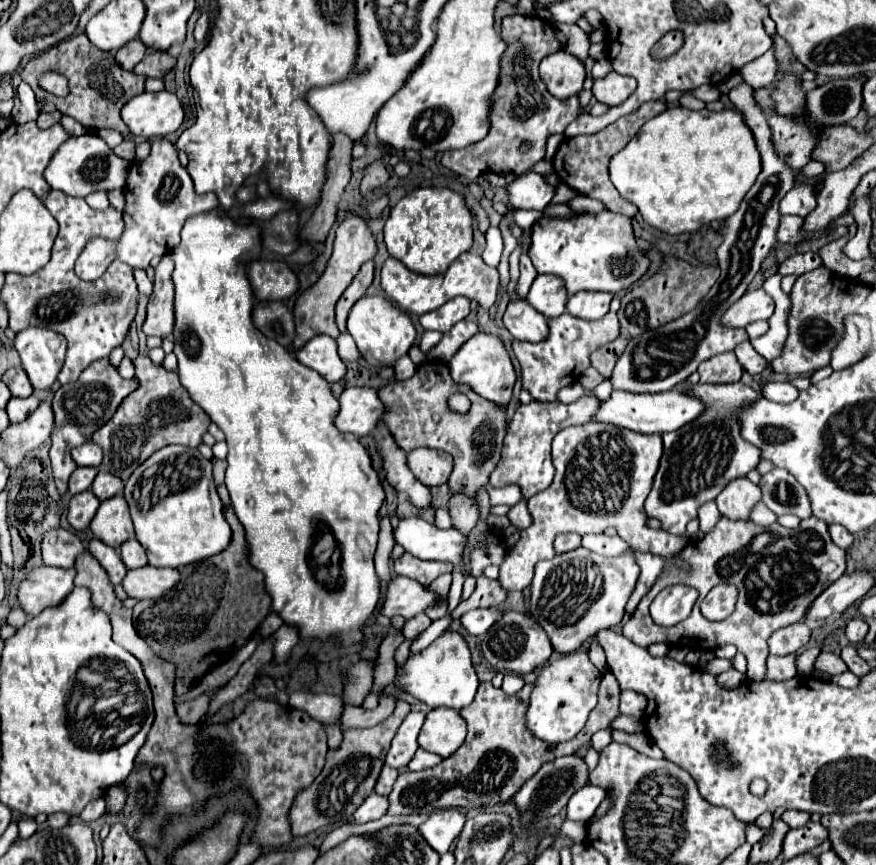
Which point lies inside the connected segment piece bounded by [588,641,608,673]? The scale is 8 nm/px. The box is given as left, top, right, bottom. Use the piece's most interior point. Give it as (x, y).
(597, 657)

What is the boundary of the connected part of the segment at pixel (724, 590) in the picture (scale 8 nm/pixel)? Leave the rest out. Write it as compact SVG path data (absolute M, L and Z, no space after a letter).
M716 585L700 605L702 615L712 621L726 619L735 609L737 596L738 590L734 585Z

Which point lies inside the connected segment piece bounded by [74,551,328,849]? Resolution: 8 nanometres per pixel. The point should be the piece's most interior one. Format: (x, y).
(274, 751)

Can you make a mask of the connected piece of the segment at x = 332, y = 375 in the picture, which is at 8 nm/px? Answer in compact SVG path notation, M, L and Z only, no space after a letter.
M318 335L296 351L296 357L306 367L320 373L328 383L336 383L346 375L346 363L338 355L338 345L332 337Z

